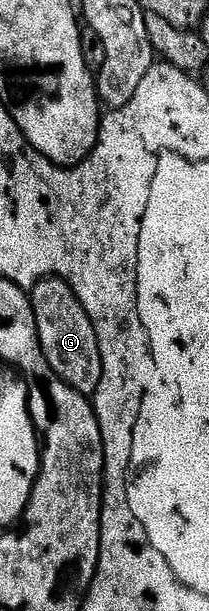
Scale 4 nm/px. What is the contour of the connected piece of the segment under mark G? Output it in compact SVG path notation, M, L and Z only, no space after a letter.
M44 278L29 292L34 310L41 351L48 366L74 391L92 397L102 378L102 360L98 337L90 318L70 286L60 278Z

